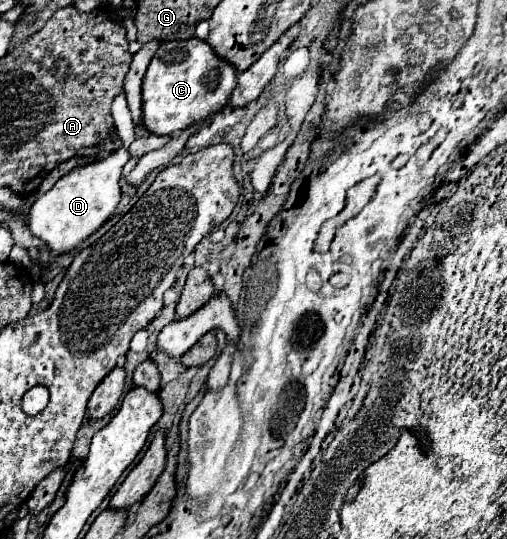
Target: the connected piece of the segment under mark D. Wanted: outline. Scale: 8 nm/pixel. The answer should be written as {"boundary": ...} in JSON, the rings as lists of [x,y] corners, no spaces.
{"boundary":[[[124,92],[120,96],[116,96],[116,102],[112,104],[112,118],[114,118],[116,130],[124,142],[122,148],[104,160],[96,160],[88,166],[68,172],[44,196],[40,196],[32,206],[32,212],[28,218],[28,228],[32,230],[32,234],[36,238],[44,240],[50,246],[50,250],[54,250],[54,252],[66,252],[66,250],[76,248],[82,240],[86,240],[90,234],[94,234],[108,220],[108,216],[120,202],[122,192],[120,192],[118,180],[122,176],[124,164],[130,160],[130,154],[126,152],[126,148],[136,138],[132,114],[128,110]]]}

